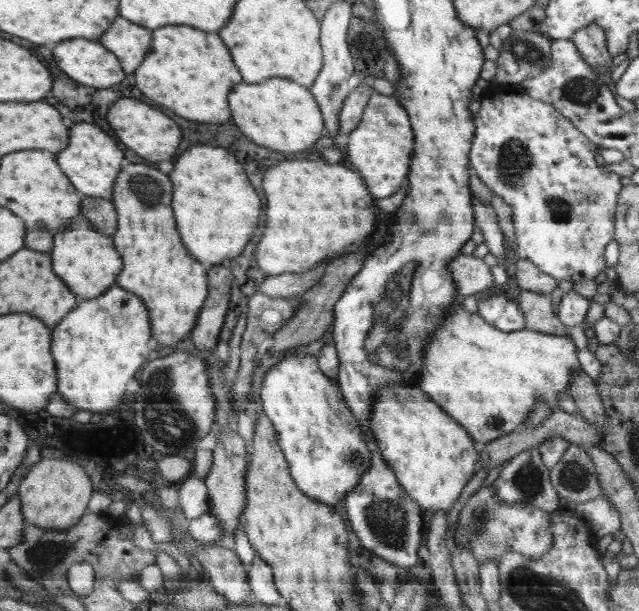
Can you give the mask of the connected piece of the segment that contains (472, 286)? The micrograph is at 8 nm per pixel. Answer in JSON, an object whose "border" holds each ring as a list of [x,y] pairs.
{"border":[[[460,253],[447,265],[451,271],[451,277],[455,280],[455,285],[458,286],[458,295],[461,299],[477,293],[484,293],[490,287],[495,287],[493,291],[503,291],[505,288],[498,288],[490,273],[490,268],[484,263],[482,257],[476,259],[476,256],[466,256]]]}

